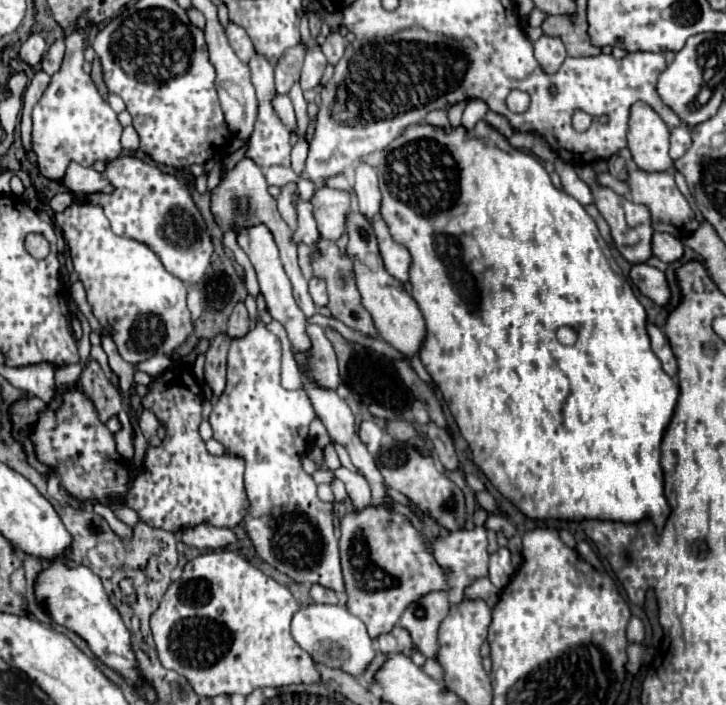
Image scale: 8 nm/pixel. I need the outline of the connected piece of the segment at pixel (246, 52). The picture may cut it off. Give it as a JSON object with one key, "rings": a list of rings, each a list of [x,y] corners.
{"rings":[[[230,23],[226,27],[226,37],[228,37],[228,43],[234,49],[234,53],[240,57],[240,61],[242,63],[248,63],[250,57],[254,55],[254,45],[252,45],[250,37],[246,35],[246,31],[242,27]]]}

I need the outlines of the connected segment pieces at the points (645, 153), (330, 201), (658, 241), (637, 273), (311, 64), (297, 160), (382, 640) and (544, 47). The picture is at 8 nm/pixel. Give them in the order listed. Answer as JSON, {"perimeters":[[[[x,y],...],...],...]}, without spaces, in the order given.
{"perimeters":[[[[636,101],[630,107],[628,121],[628,149],[632,151],[634,163],[646,171],[666,171],[672,167],[672,159],[668,155],[668,137],[670,131],[660,115],[646,105],[644,101]]],[[[322,187],[312,195],[310,203],[314,207],[314,219],[318,223],[320,237],[338,241],[346,227],[344,221],[350,209],[350,193]]],[[[654,233],[652,235],[652,255],[656,255],[664,263],[674,263],[684,255],[684,245],[670,233]]],[[[638,263],[638,265],[632,265],[630,279],[640,289],[640,293],[650,297],[654,303],[658,303],[658,305],[668,303],[670,291],[668,291],[666,277],[664,277],[662,271],[654,269],[654,267],[646,265],[646,263]]],[[[318,45],[310,47],[308,49],[308,55],[304,59],[304,67],[302,67],[302,77],[300,77],[300,87],[302,91],[308,91],[308,89],[314,89],[320,85],[320,79],[324,75],[324,69],[326,69],[326,57],[324,53],[320,51]]],[[[298,141],[292,149],[292,169],[302,175],[304,173],[304,161],[308,155],[308,143],[306,141]]],[[[396,625],[390,633],[384,633],[382,637],[378,637],[378,647],[386,655],[402,653],[402,655],[410,657],[414,653],[414,643],[410,639],[410,633],[400,625]]],[[[542,35],[538,41],[534,41],[534,57],[544,69],[544,73],[554,75],[566,59],[566,47],[562,45],[562,41]]]]}

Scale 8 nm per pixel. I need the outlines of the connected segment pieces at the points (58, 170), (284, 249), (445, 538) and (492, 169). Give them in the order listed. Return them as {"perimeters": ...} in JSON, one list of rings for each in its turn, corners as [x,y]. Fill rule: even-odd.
{"perimeters":[[[[82,15],[76,21],[74,31],[64,37],[66,55],[62,69],[56,75],[52,75],[50,87],[44,91],[42,99],[34,105],[32,111],[32,121],[34,121],[32,149],[36,153],[40,173],[54,181],[60,181],[64,177],[66,165],[70,161],[76,161],[82,167],[90,167],[96,159],[116,159],[122,155],[120,147],[122,125],[118,121],[118,115],[100,97],[90,75],[86,75],[82,69],[84,45],[90,27],[92,23],[88,15]]],[[[248,157],[240,159],[236,163],[234,169],[230,169],[220,185],[216,189],[210,191],[210,209],[212,209],[212,215],[214,215],[214,221],[218,223],[218,227],[222,231],[228,231],[228,229],[234,229],[234,231],[242,231],[242,229],[248,229],[248,227],[254,227],[254,225],[266,225],[272,235],[274,235],[274,241],[280,249],[280,259],[282,259],[282,265],[284,265],[284,271],[288,275],[288,279],[292,281],[292,293],[294,293],[294,299],[298,303],[298,307],[304,311],[306,317],[312,317],[316,313],[316,305],[312,303],[312,297],[308,293],[308,281],[304,279],[300,267],[298,267],[298,257],[296,257],[296,243],[292,241],[292,231],[290,227],[282,221],[278,209],[276,209],[276,199],[268,193],[268,183],[266,183],[266,177],[262,173],[262,169]],[[238,197],[254,197],[254,203],[236,203]]],[[[424,515],[424,533],[434,545],[434,557],[448,579],[448,599],[450,603],[458,603],[464,597],[464,589],[472,585],[476,579],[488,576],[489,553],[486,527],[474,527],[470,531],[446,531],[440,525],[434,525],[430,517]]],[[[480,121],[474,131],[468,131],[462,125],[452,127],[452,131],[444,131],[442,127],[426,123],[408,125],[402,135],[398,135],[380,153],[380,161],[376,163],[382,193],[380,215],[386,221],[390,235],[396,239],[396,243],[404,245],[412,257],[412,297],[418,303],[426,321],[426,337],[418,351],[420,361],[434,379],[434,383],[440,387],[444,401],[448,403],[450,413],[460,427],[462,437],[472,449],[478,469],[524,515],[532,519],[554,517],[572,521],[574,517],[610,517],[612,521],[630,523],[650,517],[654,525],[662,529],[670,507],[664,499],[660,441],[678,401],[678,383],[662,371],[658,357],[654,357],[650,337],[646,333],[646,311],[634,297],[630,283],[620,273],[616,261],[612,259],[610,247],[598,233],[598,227],[586,213],[586,209],[574,197],[552,185],[548,171],[536,155],[514,149],[504,135],[500,147],[494,137],[482,135],[482,127],[486,127],[484,121]],[[560,325],[568,325],[578,333],[574,345],[562,345],[556,339],[556,331]]]]}

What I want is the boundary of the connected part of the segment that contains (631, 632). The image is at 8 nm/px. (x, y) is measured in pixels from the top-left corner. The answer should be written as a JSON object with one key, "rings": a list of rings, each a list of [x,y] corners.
{"rings":[[[632,617],[628,623],[628,641],[630,643],[642,643],[644,639],[644,623],[638,617]]]}

